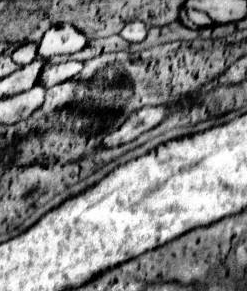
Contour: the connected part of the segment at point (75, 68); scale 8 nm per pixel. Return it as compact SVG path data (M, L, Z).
M67 61L67 63L59 63L59 65L49 65L45 67L41 79L39 79L39 85L43 87L53 87L57 83L63 83L67 79L73 79L75 75L79 75L83 69L83 63L81 61Z

